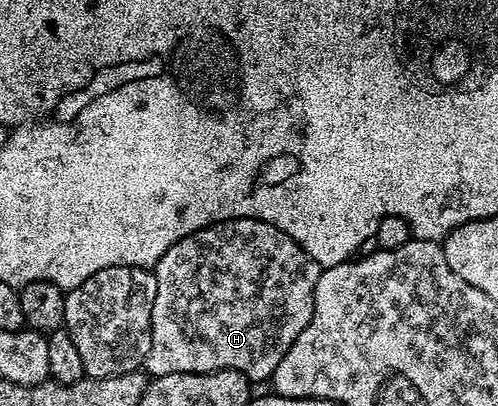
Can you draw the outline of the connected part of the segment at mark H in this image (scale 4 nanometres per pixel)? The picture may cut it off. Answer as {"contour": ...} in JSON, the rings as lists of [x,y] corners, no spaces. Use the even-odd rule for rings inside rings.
{"contour":[[[230,218],[228,222],[215,222],[211,226],[203,226],[199,230],[186,234],[170,246],[161,255],[153,268],[155,275],[155,299],[151,309],[151,343],[142,369],[148,375],[160,378],[170,374],[208,374],[214,370],[236,370],[246,376],[252,383],[266,383],[271,373],[281,362],[281,356],[289,352],[293,340],[305,332],[309,320],[313,316],[313,292],[315,281],[319,278],[320,267],[316,266],[307,253],[300,248],[285,232],[281,232],[273,224],[262,222],[256,218]]]}

